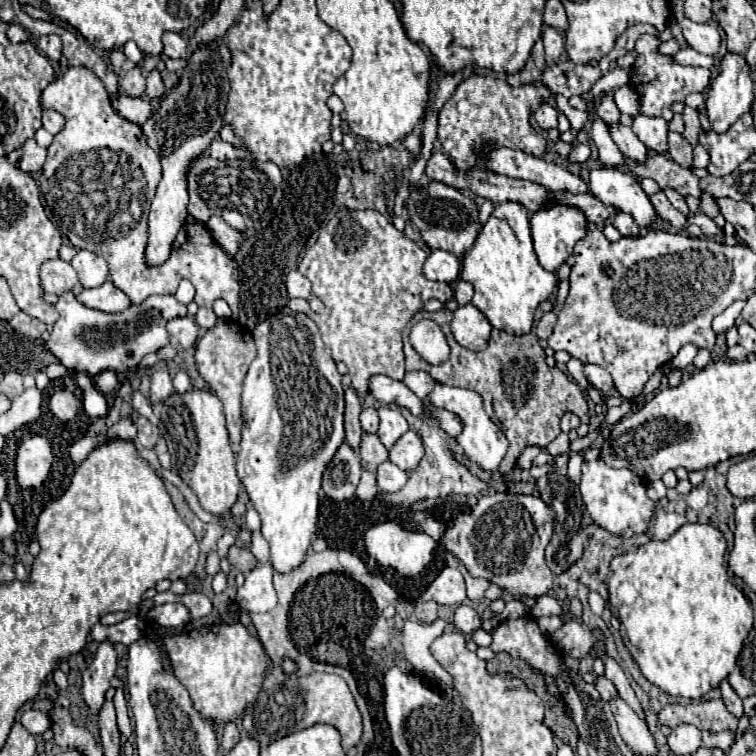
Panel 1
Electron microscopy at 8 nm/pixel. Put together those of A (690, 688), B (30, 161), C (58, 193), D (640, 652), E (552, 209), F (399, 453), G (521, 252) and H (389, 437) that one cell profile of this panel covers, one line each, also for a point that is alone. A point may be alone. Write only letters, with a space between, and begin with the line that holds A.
A D
B
C
E
F
G
H

